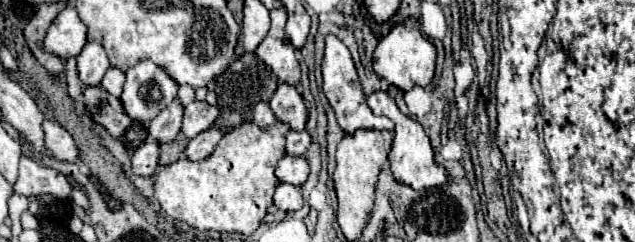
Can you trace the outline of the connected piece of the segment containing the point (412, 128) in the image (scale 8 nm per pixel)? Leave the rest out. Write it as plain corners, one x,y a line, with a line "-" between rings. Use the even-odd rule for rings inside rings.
374,92
374,94
370,94
368,106
372,108
372,112
388,116
396,124
396,128
394,128
396,136
394,136
394,142
392,142
392,150
388,154
390,168
392,168
396,180
400,180
400,182
404,182
404,184
408,184
408,186
412,186
416,190
436,188
436,186
444,186
444,184
450,182
450,176
448,176
446,168
442,164
438,164
436,158
434,158
434,148
430,144
430,138
426,134
426,130
422,128
422,124
418,124
410,116
402,114
400,108
396,106
394,98
388,92

